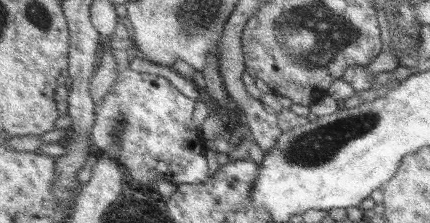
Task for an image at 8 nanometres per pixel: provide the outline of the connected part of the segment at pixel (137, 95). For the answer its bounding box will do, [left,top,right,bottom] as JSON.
[92,67,214,187]

